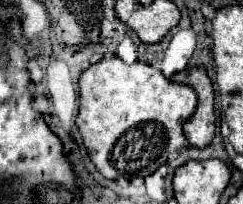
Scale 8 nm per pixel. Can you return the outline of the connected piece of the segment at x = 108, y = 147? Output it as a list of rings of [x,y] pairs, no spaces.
[[[102,58],[92,64],[80,76],[80,110],[76,116],[76,126],[84,140],[90,160],[104,178],[116,180],[120,174],[124,178],[148,176],[156,172],[162,164],[168,162],[168,156],[174,150],[180,150],[186,142],[182,126],[196,110],[196,92],[190,86],[176,84],[156,68],[144,62],[124,64],[120,58]]]

